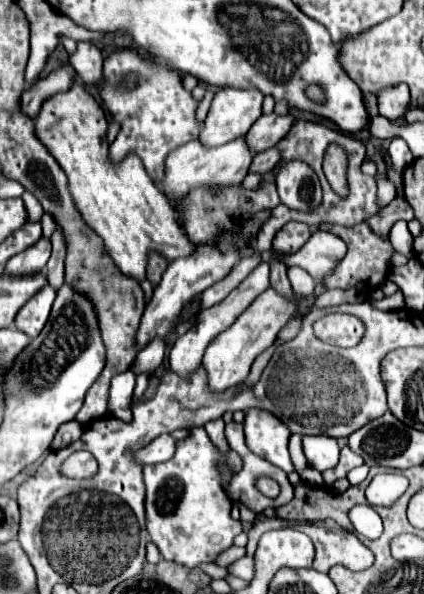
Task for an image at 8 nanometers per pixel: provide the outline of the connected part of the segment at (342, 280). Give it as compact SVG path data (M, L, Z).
M357 223L353 227L341 227L341 225L329 225L327 231L339 235L345 243L347 243L347 255L339 261L339 265L335 267L333 275L327 277L323 281L323 285L327 289L335 289L335 287L341 287L341 289L359 289L363 291L365 295L371 293L373 289L377 289L383 281L385 281L385 275L389 271L389 265L391 265L391 253L393 253L393 247L389 241L383 241L381 237L373 235L371 229L367 227L367 223Z

